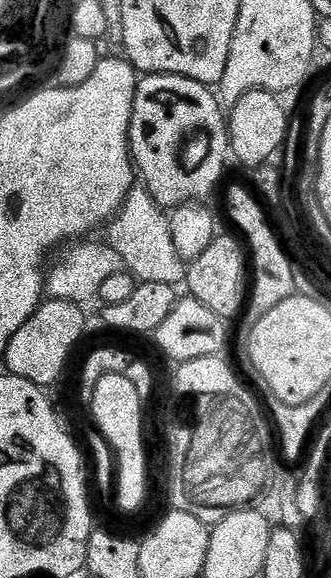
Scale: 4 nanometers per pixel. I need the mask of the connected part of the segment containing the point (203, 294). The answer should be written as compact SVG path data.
M219 234L208 249L200 254L200 257L188 263L184 276L184 287L190 290L187 291L189 298L200 302L205 309L210 309L212 313L216 313L216 316L225 321L231 321L234 318L237 320L248 303L248 251L243 240L237 234L234 235Z

